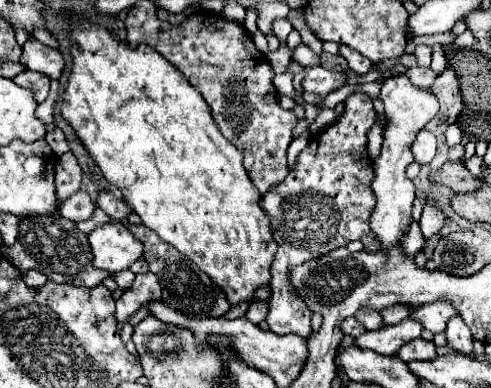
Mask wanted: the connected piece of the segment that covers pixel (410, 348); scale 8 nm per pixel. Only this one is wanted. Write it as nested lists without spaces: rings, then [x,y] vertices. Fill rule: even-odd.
[[[416,338],[414,342],[404,344],[400,348],[398,356],[404,362],[410,362],[410,360],[432,360],[432,358],[436,358],[436,346],[434,346],[434,342],[428,342],[424,338]]]

